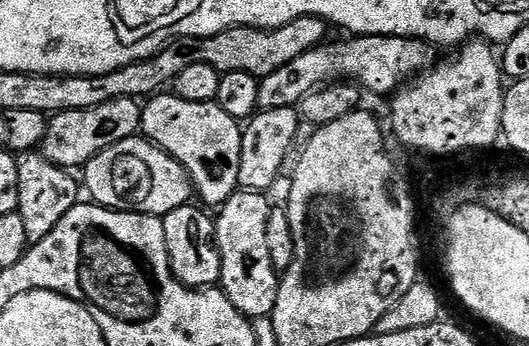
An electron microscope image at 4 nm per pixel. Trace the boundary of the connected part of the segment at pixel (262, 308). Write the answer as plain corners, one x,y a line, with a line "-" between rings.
237,190
226,203
219,205
220,217
217,215
214,220
216,248
220,251
219,287
224,289
236,309
249,318
272,315
272,302
278,287
278,273
270,262
270,249
266,243
266,222
270,211
266,197
263,191

